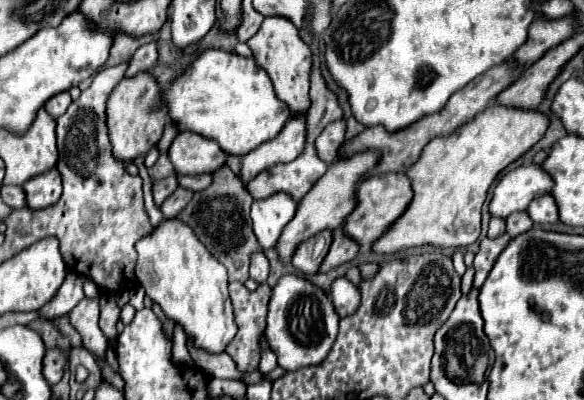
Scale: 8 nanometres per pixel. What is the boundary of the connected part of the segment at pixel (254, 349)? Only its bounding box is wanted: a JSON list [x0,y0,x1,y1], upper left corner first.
[226,282,272,372]

